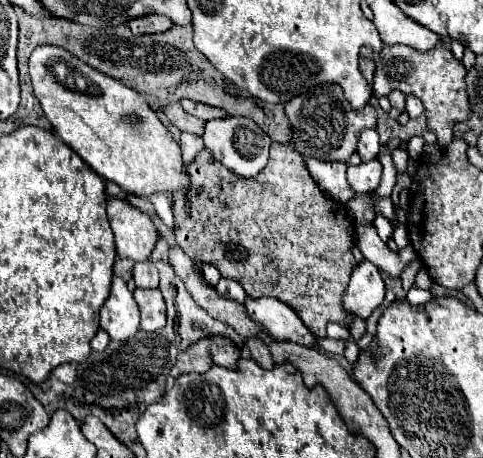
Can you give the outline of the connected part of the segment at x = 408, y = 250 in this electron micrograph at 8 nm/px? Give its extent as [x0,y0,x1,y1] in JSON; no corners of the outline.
[355,223,417,277]

